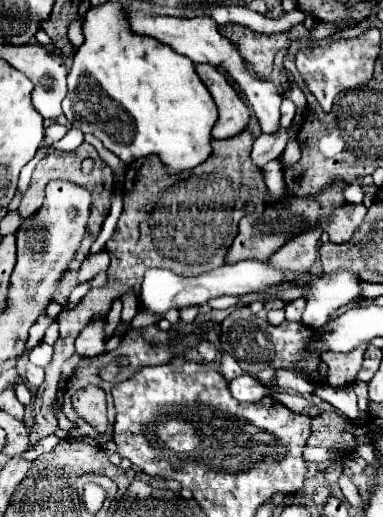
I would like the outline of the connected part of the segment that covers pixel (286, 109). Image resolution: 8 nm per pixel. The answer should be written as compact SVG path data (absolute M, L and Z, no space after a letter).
M283 99L283 103L281 103L281 129L291 125L293 115L295 115L295 105L289 99Z

